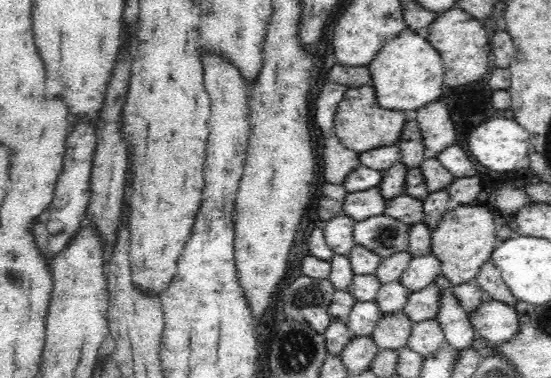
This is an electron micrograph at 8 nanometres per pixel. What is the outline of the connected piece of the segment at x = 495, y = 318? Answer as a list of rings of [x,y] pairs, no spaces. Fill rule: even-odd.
[[[500,301],[482,302],[469,319],[475,336],[484,337],[491,345],[504,343],[520,331],[516,310]]]

